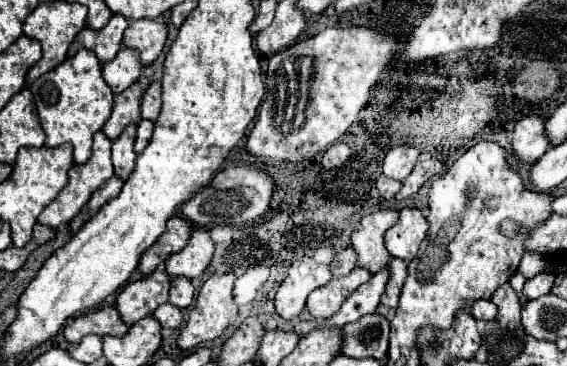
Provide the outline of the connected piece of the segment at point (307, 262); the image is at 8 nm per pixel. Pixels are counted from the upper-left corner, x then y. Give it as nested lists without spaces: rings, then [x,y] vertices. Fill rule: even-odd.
[[[309,257],[297,259],[295,263],[291,263],[287,277],[277,289],[275,311],[287,321],[295,319],[305,309],[307,295],[313,289],[323,287],[329,279],[331,269],[327,265],[319,265]]]

